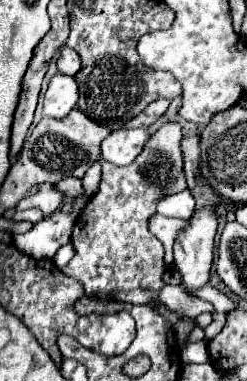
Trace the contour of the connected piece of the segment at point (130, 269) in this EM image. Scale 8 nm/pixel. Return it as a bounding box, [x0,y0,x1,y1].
[62,123,186,301]

